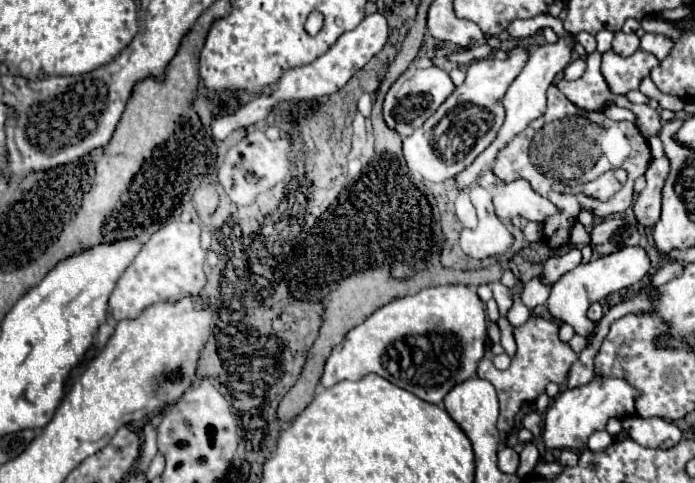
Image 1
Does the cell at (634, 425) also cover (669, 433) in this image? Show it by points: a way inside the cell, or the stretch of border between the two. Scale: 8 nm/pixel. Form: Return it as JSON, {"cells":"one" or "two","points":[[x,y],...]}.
{"cells":"one","points":[[657,440]]}

